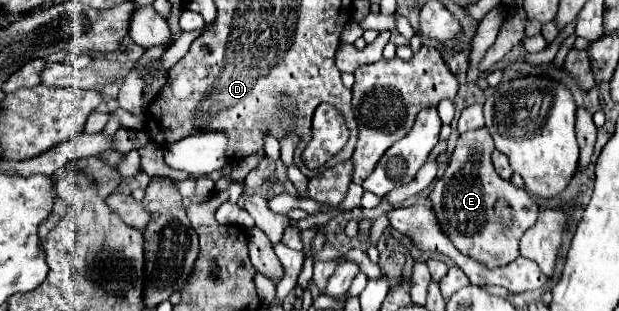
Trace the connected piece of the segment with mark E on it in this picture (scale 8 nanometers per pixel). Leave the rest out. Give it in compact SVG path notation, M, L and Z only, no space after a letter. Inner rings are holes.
M486 127L462 133L450 157L450 165L446 167L444 175L436 181L430 193L430 201L434 205L440 227L452 239L456 249L484 263L490 269L508 265L520 255L518 241L524 229L530 229L538 217L538 205L532 199L532 195L526 193L524 189L514 187L510 181L502 179L494 171L490 159L492 151L494 151L494 143ZM498 201L506 201L514 211L514 219L510 227L504 225L500 217L496 217L494 205Z

